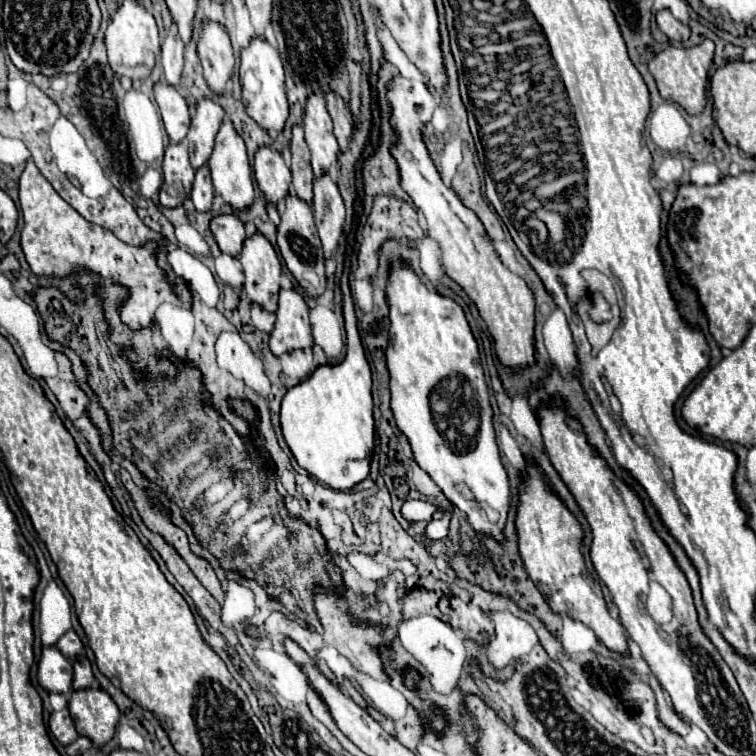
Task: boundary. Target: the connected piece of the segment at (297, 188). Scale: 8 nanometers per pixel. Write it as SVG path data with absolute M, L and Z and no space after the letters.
M300 124L292 126L292 140L290 140L290 152L292 152L292 188L294 192L304 198L308 204L312 202L312 166L310 166L310 150L304 142L304 130Z

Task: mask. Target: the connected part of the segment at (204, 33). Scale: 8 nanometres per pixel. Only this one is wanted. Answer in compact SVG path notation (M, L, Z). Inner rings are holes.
M204 20L198 40L198 56L208 86L222 94L234 70L234 54L226 28L214 20Z

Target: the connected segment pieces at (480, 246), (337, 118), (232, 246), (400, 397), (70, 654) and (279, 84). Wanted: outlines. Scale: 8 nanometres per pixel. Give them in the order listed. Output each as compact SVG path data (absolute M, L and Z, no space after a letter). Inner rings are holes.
M394 76L388 82L386 100L390 106L390 124L398 134L398 144L390 146L390 154L400 170L400 184L416 204L426 222L428 238L432 238L440 252L446 274L458 282L464 292L474 300L480 316L486 320L488 330L496 342L498 358L512 366L524 366L534 358L534 296L524 278L514 274L496 254L494 242L488 236L480 218L460 200L452 186L446 186L430 158L424 144L422 130L434 114L436 96L420 80L420 92L414 90L414 80Z
M326 92L326 108L334 122L334 136L338 138L340 150L346 150L348 136L352 132L352 112L346 106L346 102L334 92Z
M222 214L214 216L210 222L210 230L220 246L222 252L230 256L238 256L242 250L242 242L246 238L244 224L236 214Z
M394 260L390 264L386 300L390 306L390 338L386 348L386 364L390 372L390 406L394 412L394 420L400 432L408 438L416 464L440 486L440 490L452 504L466 512L472 528L490 532L496 540L502 540L500 532L510 506L510 486L496 444L492 406L488 400L488 386L480 364L478 342L468 326L464 310L452 298L430 290L404 260ZM460 480L470 486L474 496L464 498L458 494L456 482ZM490 514L498 514L498 518L490 520Z
M70 628L60 640L58 640L58 648L66 658L74 658L82 652L82 642L78 638L78 634L74 632L74 628Z
M256 36L240 52L240 82L242 82L242 102L246 106L246 112L268 132L280 132L288 118L284 68L278 50L268 40Z

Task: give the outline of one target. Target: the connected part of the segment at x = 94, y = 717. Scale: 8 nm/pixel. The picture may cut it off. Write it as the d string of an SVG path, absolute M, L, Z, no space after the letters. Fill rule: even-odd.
M96 686L72 690L68 708L76 730L84 736L90 736L96 746L106 744L114 736L120 710L106 690Z

